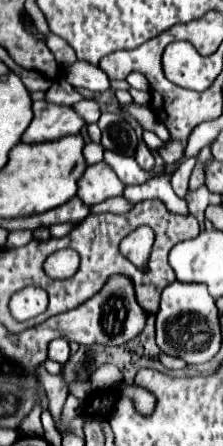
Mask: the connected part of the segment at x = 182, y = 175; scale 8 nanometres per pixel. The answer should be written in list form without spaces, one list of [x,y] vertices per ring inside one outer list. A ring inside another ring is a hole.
[[[190,158],[186,160],[181,166],[177,168],[170,179],[170,184],[177,196],[184,198],[188,192],[188,182],[197,163],[197,158]]]

